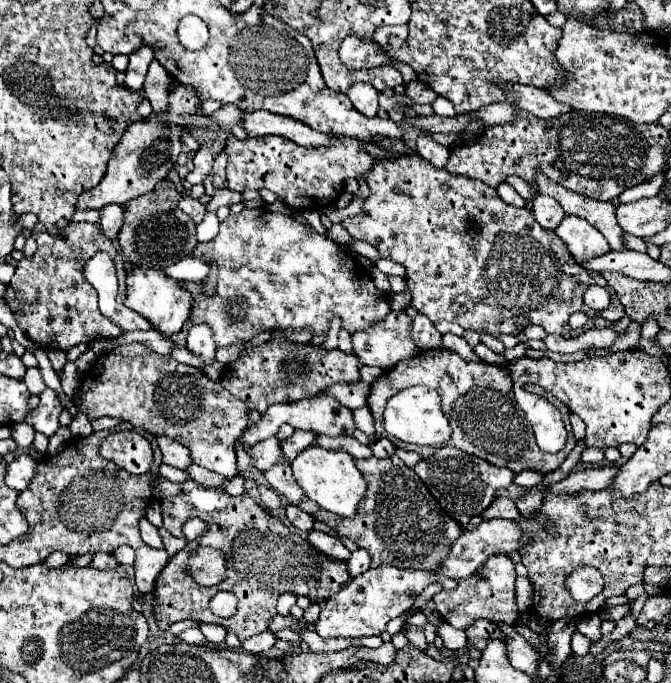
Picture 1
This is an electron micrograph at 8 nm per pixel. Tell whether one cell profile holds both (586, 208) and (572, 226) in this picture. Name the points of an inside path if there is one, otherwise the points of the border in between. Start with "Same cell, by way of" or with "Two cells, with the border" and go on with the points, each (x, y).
Two cells, with the border (567, 214), (585, 219), (596, 227), (602, 233), (603, 238), (607, 239), (611, 250)

